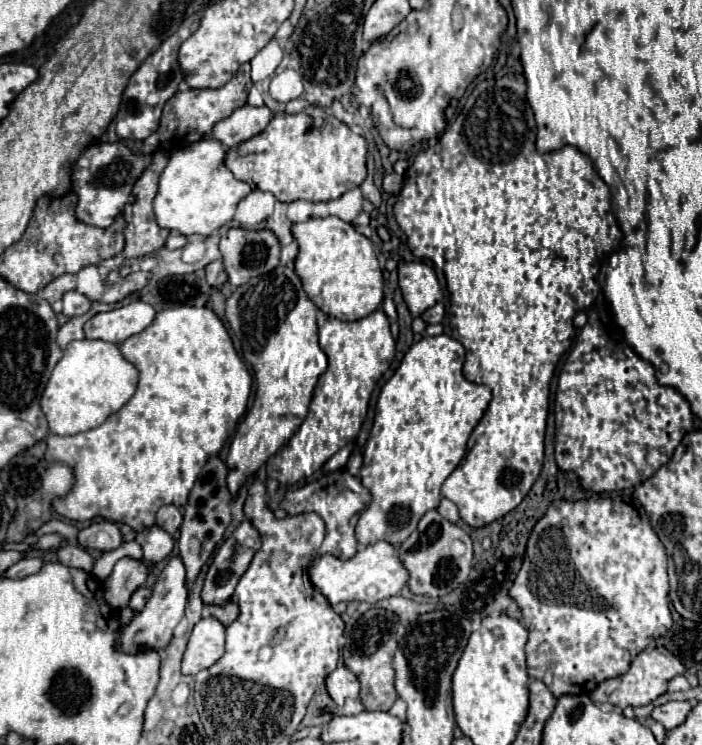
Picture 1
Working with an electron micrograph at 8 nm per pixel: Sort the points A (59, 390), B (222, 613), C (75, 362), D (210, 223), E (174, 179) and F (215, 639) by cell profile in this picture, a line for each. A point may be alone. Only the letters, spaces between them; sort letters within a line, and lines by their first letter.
A C
B
D E
F

